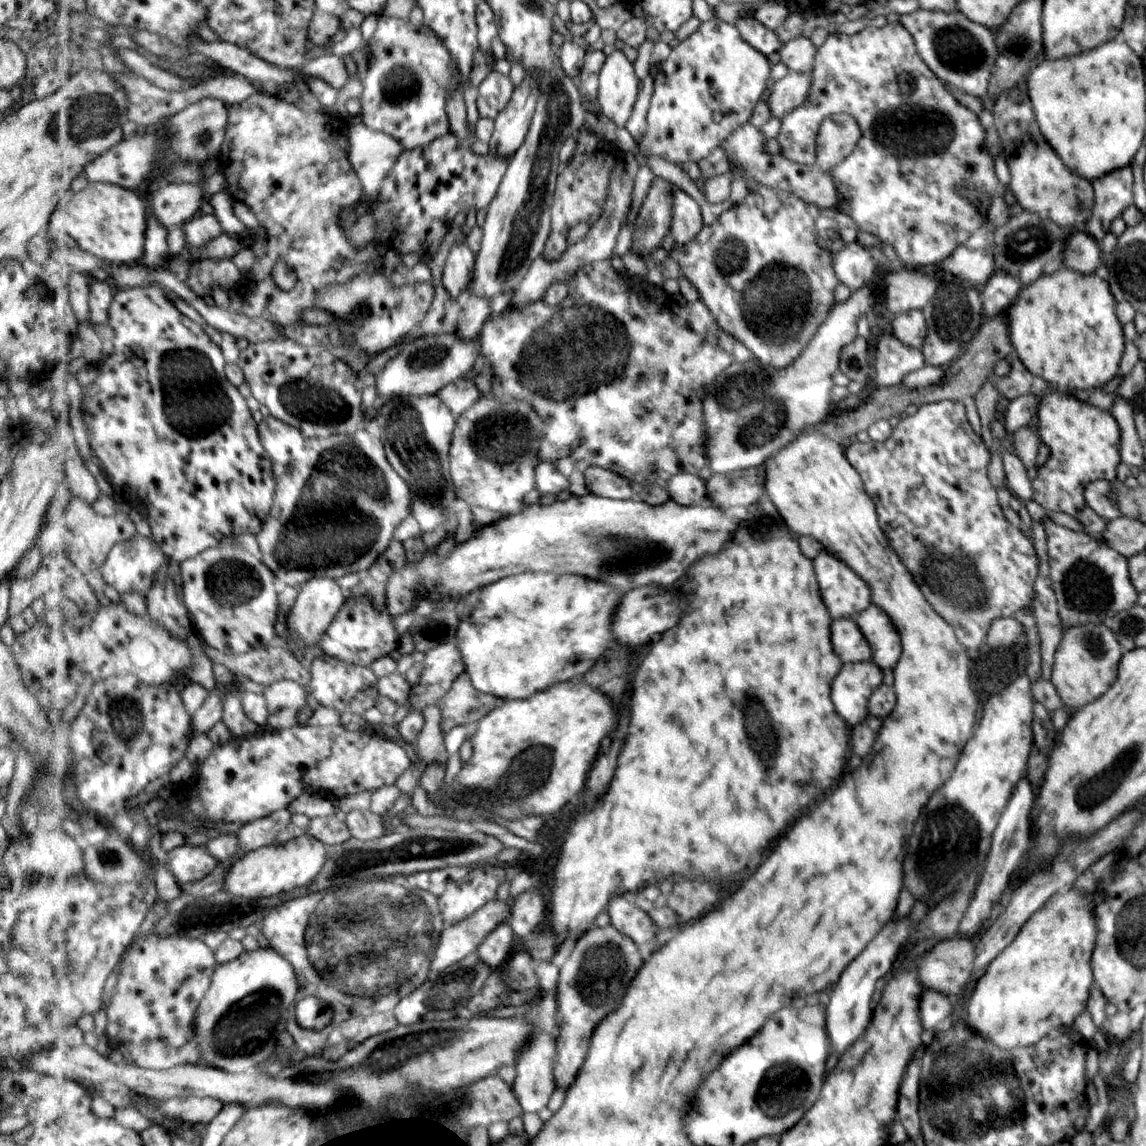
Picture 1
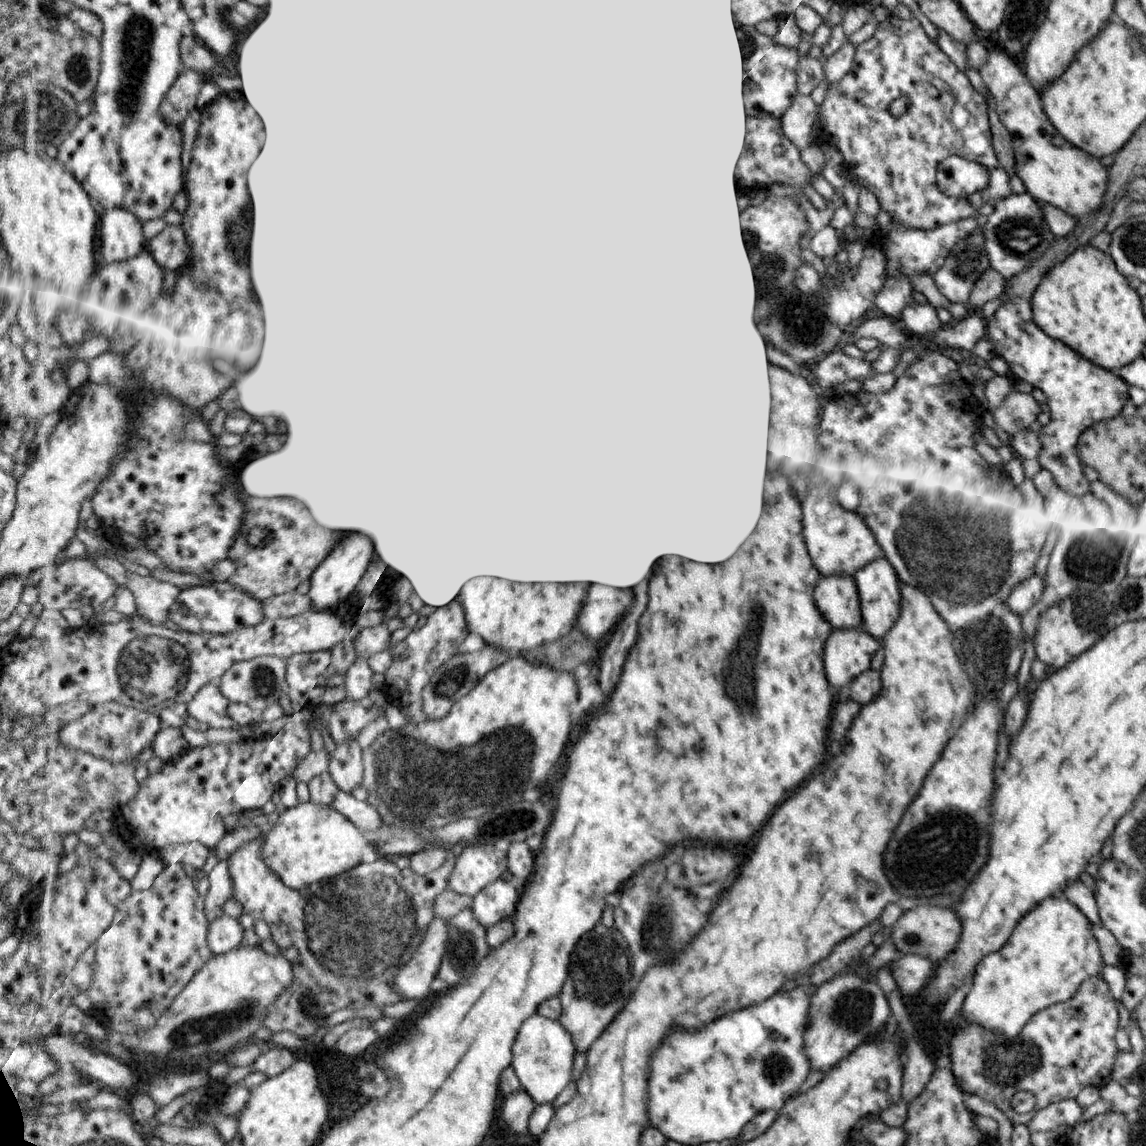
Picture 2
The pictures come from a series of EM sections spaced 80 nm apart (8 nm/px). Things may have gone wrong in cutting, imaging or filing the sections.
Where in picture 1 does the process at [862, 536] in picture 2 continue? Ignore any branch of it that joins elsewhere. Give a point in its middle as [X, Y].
[846, 593]

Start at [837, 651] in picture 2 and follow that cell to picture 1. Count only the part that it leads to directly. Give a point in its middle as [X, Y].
[860, 681]

